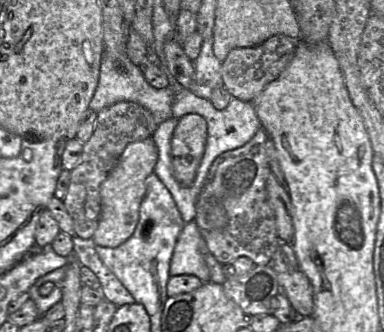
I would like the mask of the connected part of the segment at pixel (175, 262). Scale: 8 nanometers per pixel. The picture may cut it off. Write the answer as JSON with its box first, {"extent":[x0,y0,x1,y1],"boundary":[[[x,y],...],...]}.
{"extent":[170,220,210,283],"boundary":[[[195,220],[185,223],[170,261],[170,276],[189,274],[197,276],[203,283],[210,281],[210,272],[203,255],[206,248]]]}

